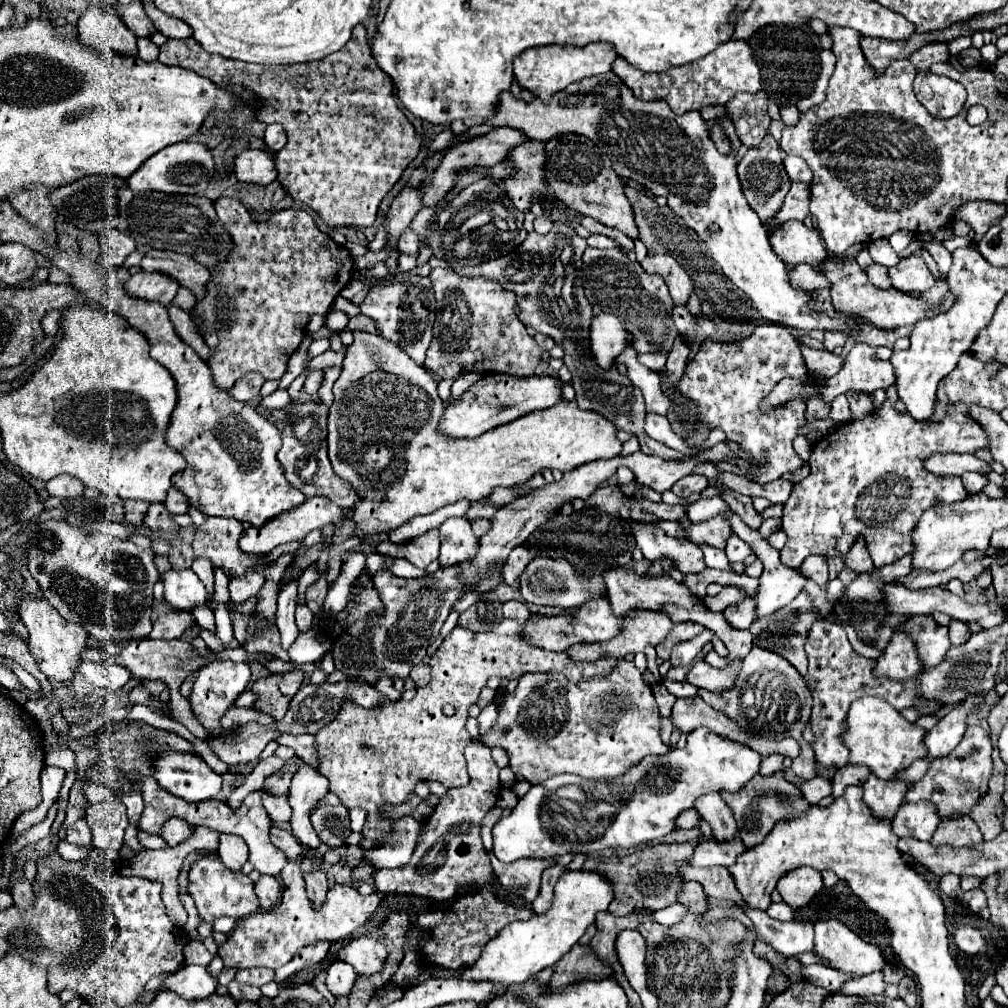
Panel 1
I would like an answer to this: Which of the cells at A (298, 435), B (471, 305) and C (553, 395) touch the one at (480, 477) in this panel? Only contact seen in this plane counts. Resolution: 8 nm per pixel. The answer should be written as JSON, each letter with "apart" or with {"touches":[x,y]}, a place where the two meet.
{"A":{"touches":[333,467]},"B":{"touches":[430,372]},"C":{"touches":[492,428]}}

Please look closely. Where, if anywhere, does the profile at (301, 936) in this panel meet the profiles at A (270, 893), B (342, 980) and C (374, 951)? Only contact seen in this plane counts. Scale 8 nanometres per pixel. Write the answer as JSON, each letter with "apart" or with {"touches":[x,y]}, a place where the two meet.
{"A":{"touches":[279,897]},"B":"apart","C":{"touches":[341,941]}}

